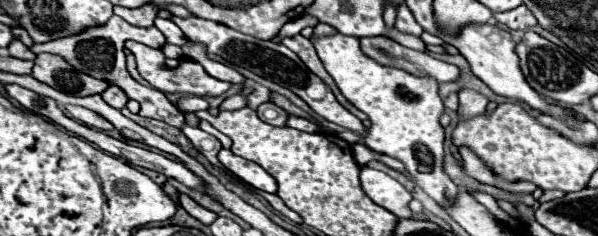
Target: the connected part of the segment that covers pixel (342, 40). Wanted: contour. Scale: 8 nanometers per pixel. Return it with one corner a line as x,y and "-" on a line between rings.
335,33
331,37
315,39
313,45
341,93
369,117
371,127
365,145
377,153
399,159
407,167
411,181
439,205
455,197
459,189
443,169
445,127
439,119
445,107
437,93
437,83
431,77
415,77
401,69
375,63
363,55
359,39
355,37

